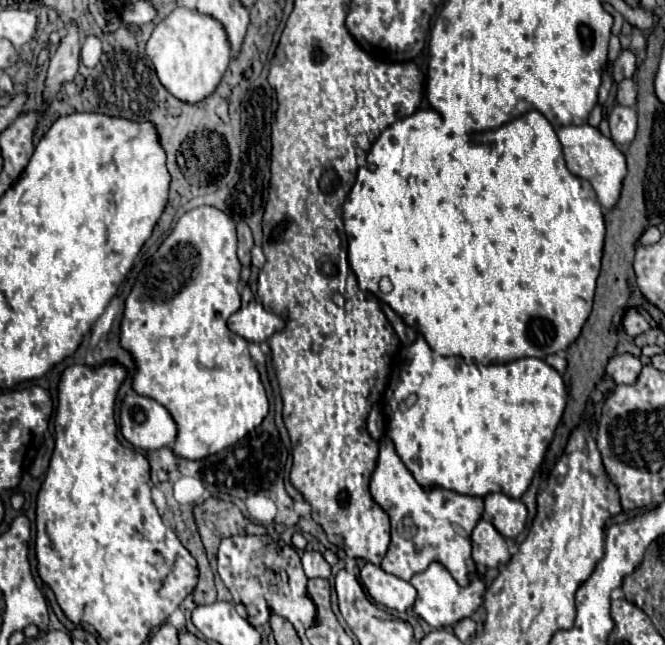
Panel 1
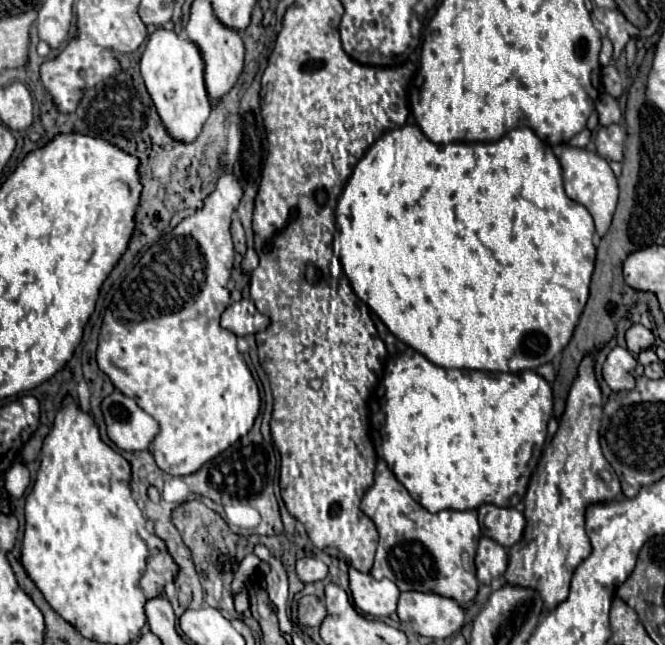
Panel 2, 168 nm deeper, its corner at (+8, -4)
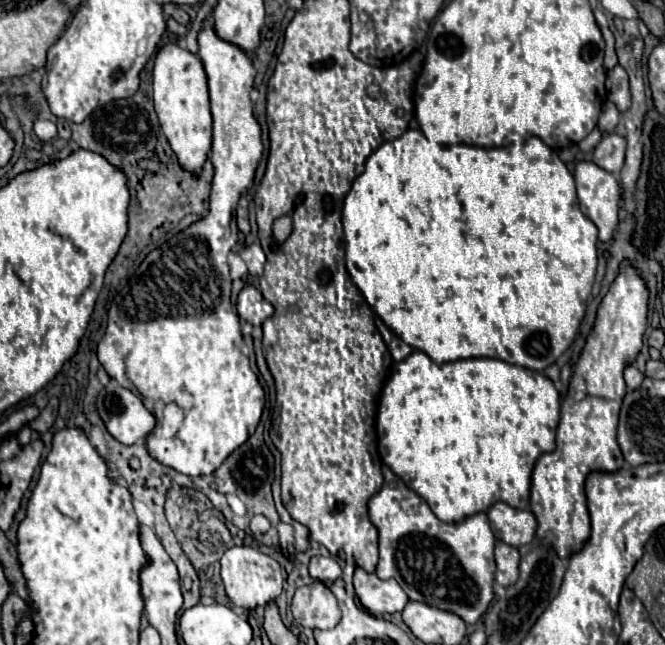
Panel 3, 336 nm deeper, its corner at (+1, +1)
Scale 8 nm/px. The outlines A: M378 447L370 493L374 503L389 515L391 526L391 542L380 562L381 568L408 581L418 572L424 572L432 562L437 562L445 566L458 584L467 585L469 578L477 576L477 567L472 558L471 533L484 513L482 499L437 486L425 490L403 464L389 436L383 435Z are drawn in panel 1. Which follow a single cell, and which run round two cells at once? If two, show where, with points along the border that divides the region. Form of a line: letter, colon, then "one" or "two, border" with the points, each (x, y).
A: one

